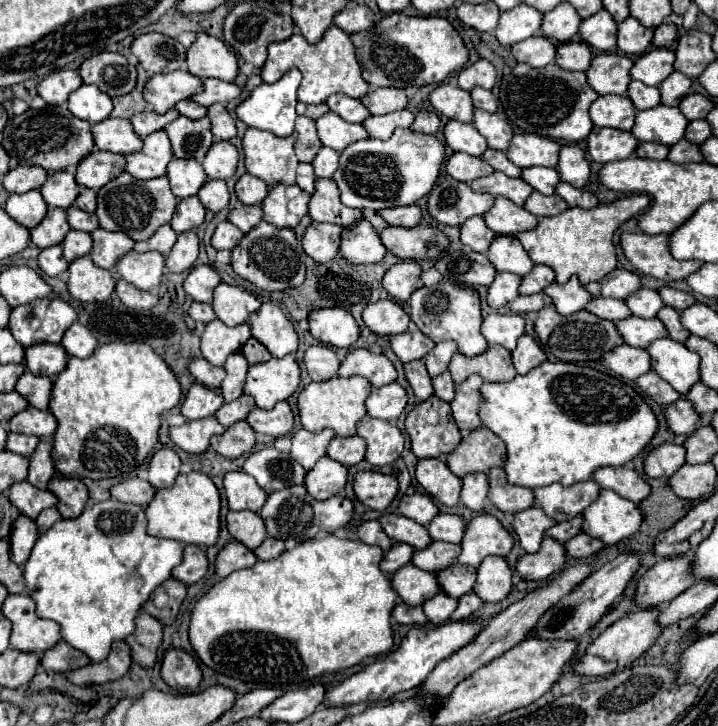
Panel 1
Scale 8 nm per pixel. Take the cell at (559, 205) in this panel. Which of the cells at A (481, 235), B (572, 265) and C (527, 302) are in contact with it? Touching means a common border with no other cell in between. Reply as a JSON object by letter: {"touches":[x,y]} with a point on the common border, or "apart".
{"A":"apart","B":{"touches":[554,215]},"C":"apart"}

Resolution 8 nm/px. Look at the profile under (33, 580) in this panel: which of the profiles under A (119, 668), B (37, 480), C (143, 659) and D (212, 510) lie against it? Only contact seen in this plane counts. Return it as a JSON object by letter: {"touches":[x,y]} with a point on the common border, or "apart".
{"A":{"touches":[109,652]},"B":"apart","C":{"touches":[135,625]},"D":{"touches":[155,535]}}

